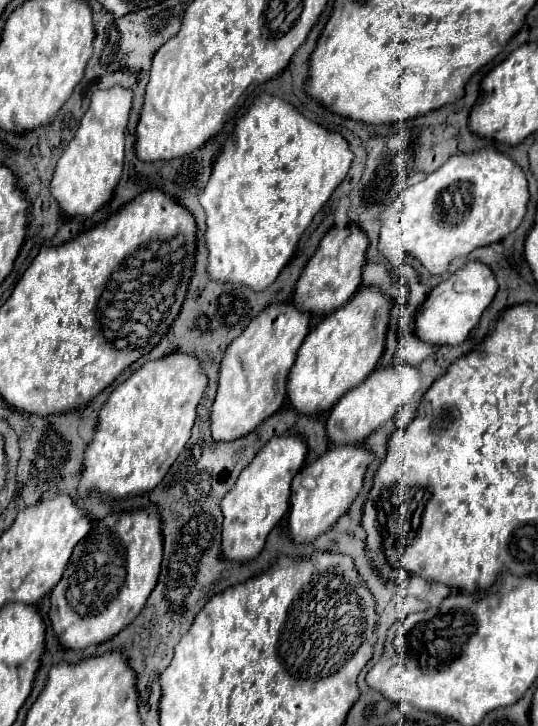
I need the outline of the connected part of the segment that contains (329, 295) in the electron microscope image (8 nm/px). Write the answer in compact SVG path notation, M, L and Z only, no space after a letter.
M330 229L312 259L306 263L294 291L294 307L306 313L316 313L316 315L328 315L342 307L344 303L350 301L350 297L358 291L360 281L362 281L362 267L366 263L366 249L368 249L368 237L356 229Z

